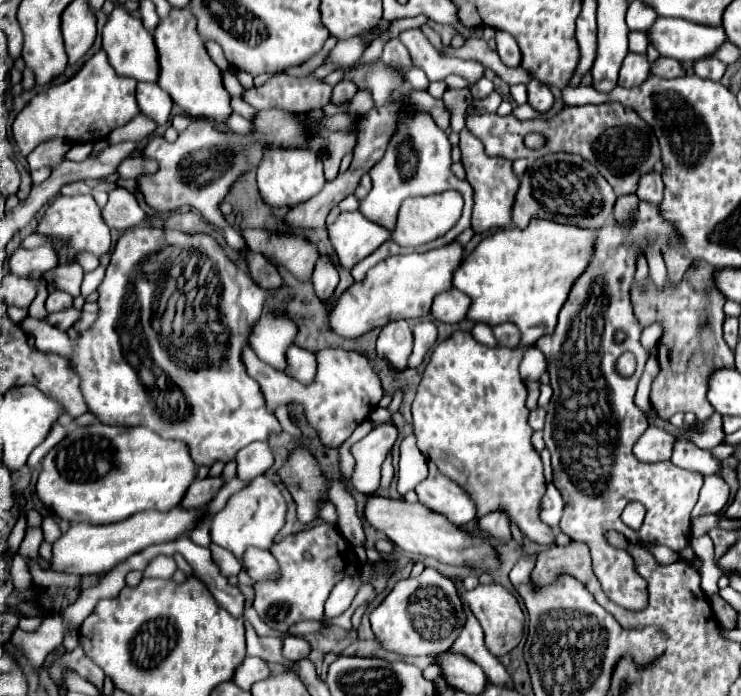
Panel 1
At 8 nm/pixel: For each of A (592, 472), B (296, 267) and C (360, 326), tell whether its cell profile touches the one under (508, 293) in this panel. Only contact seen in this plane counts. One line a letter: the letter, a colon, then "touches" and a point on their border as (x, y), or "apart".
A: touches (570, 290)
B: apart
C: touches (455, 271)

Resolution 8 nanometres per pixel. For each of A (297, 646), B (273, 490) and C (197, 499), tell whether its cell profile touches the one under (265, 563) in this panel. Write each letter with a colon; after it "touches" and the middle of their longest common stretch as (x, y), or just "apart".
A: apart
B: touches (243, 560)
C: apart

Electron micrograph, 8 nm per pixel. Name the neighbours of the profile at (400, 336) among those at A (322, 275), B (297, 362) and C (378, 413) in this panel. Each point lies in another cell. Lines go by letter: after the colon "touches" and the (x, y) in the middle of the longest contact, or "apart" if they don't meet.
A: apart
B: apart
C: apart

